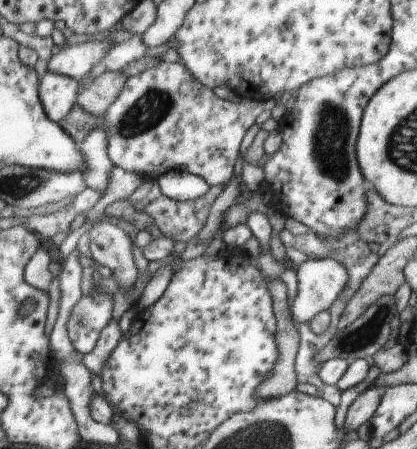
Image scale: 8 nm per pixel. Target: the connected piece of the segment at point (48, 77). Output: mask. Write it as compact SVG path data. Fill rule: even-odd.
M46 71L39 82L39 97L47 115L59 123L77 104L81 82L75 78Z

